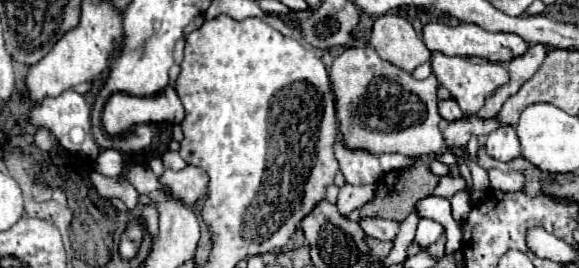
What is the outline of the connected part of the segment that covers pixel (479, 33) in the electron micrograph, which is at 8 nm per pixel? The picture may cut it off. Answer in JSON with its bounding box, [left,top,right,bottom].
[422,23,528,61]

